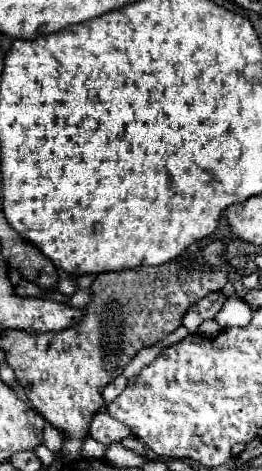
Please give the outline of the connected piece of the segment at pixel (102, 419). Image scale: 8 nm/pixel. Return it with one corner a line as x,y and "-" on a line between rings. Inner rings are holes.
100,411
92,417
92,423
90,423
90,437
108,445
112,441
122,441
124,437
132,435
130,429
126,425
122,425
120,421
116,421
114,417
110,417
108,413

